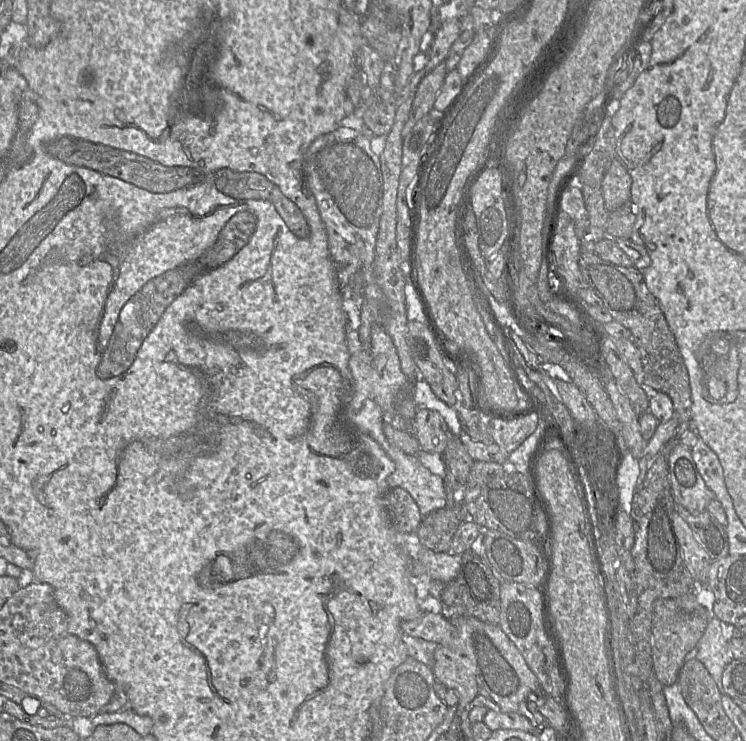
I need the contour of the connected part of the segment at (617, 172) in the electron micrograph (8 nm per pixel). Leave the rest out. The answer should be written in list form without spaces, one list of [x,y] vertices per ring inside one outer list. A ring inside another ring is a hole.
[[[613,159],[602,180],[602,194],[608,212],[630,202],[632,178],[621,162]]]

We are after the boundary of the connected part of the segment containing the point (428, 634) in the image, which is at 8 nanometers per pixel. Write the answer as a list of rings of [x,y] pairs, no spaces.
[[[424,612],[416,619],[403,621],[402,631],[414,638],[435,642],[439,645],[448,644],[455,637],[455,627],[441,614]]]

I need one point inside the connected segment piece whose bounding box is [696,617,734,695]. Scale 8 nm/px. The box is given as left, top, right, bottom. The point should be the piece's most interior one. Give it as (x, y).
(713, 649)

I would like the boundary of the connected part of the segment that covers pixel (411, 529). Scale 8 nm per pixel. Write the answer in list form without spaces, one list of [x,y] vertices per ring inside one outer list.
[[[403,488],[389,489],[384,494],[384,505],[393,528],[402,535],[413,536],[422,521],[418,505]]]

